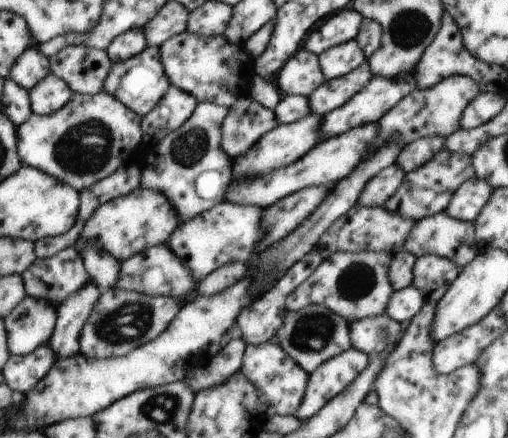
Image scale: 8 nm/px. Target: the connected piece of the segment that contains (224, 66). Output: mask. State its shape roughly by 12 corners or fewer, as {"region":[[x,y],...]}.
{"region":[[223,35],[158,48],[169,84],[230,108],[254,74]]}

